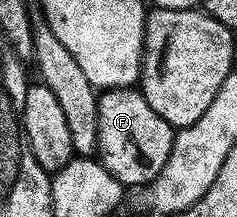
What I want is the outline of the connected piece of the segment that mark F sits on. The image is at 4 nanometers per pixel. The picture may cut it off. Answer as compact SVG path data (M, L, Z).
M110 87L102 90L97 96L99 109L99 129L97 145L99 161L116 179L124 183L126 188L140 189L150 183L167 159L171 157L175 128L141 96L140 90L133 87Z

